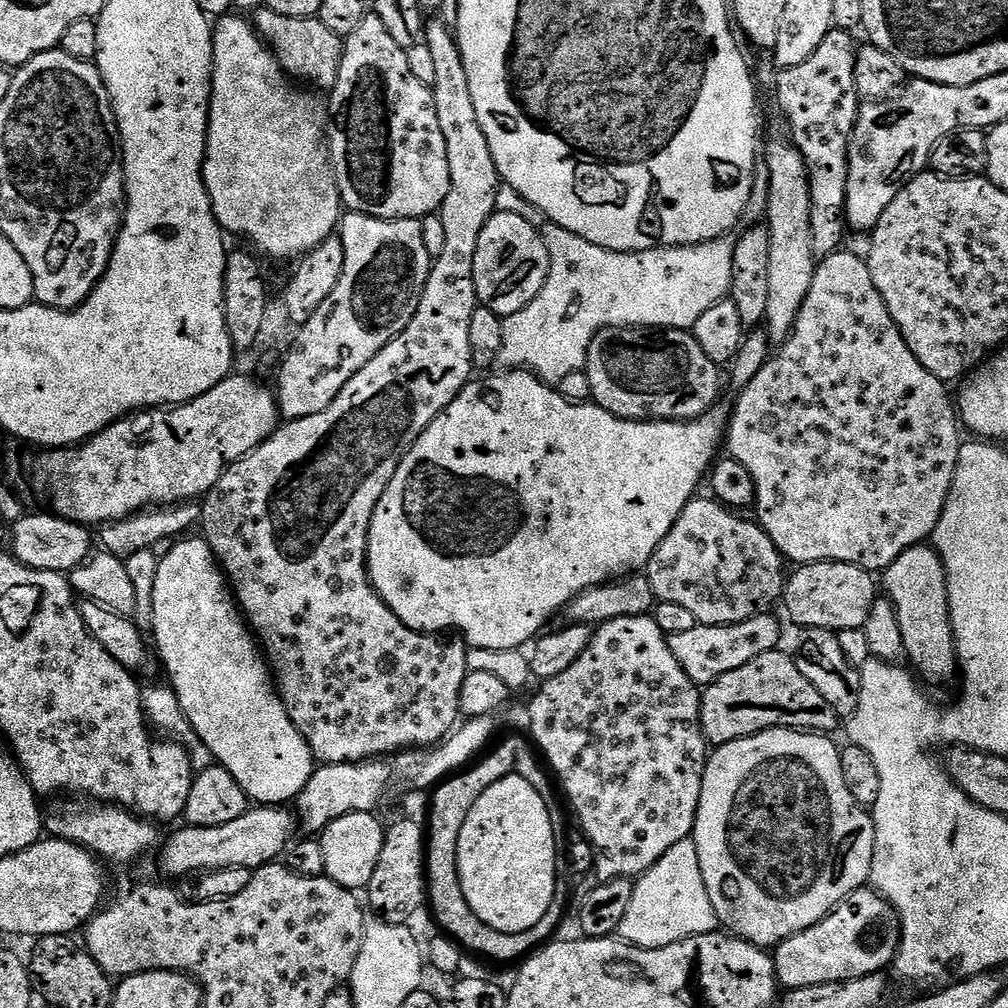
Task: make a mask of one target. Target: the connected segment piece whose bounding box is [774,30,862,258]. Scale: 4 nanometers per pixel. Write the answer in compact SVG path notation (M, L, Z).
M833 30L822 38L822 46L798 66L783 69L775 77L776 104L788 123L786 129L802 154L812 195L812 247L823 258L845 243L846 182L848 181L848 138L851 136L862 103L856 85L856 50L853 33Z

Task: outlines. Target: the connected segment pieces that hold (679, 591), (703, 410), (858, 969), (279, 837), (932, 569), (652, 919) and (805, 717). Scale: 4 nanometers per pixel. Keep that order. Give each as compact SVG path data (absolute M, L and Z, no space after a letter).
M694 498L682 510L678 522L662 538L662 546L654 550L646 575L659 602L675 602L690 610L697 624L741 624L755 616L765 615L772 607L777 607L783 597L786 583L785 561L774 542L765 534L759 523L751 519L743 520L743 515L724 507L715 499Z
M604 328L598 334L594 334L594 342L590 342L588 351L588 363L586 371L590 378L590 390L592 400L602 410L614 414L623 420L697 420L702 414L706 414L717 403L720 396L720 372L721 369L710 358L706 358L706 353L702 351L702 346L692 337L691 331L682 328L662 328L653 330L650 328Z
M865 886L859 888L857 892L850 893L822 922L810 926L810 930L802 930L776 945L774 949L776 976L785 989L862 978L866 974L885 971L895 961L899 950L900 918L896 915L896 909L875 888Z
M252 806L246 814L242 814L242 818L234 818L234 822L226 822L226 826L180 826L159 849L160 868L168 876L188 877L217 872L219 868L230 866L246 866L253 870L263 868L285 855L293 839L292 824L294 828L294 816L287 807Z
M927 543L915 544L910 550L906 550L899 556L895 562L890 565L889 568L883 569L882 577L884 576L884 584L882 580L882 588L886 591L887 599L891 600L892 605L896 607L896 617L898 618L898 626L902 630L902 642L904 643L904 656L907 663L911 665L913 669L918 673L921 681L929 680L932 684L944 684L953 675L954 677L958 672L958 661L956 658L956 640L952 636L952 623L950 622L950 614L948 613L948 583L946 582L946 570L944 569L944 563L940 560L940 554L935 548L929 546Z
M689 838L678 842L678 846L670 846L670 850L658 858L656 865L635 881L630 906L626 918L622 918L618 936L639 948L661 948L691 936L715 932L717 928L716 911L710 902L710 894L706 894L706 882L702 882L702 866L698 866L698 846L695 839Z
M783 650L767 652L730 674L722 674L703 689L700 697L700 725L709 745L719 746L765 732L767 728L794 728L817 734L832 734L842 718L818 694L798 670L795 659Z

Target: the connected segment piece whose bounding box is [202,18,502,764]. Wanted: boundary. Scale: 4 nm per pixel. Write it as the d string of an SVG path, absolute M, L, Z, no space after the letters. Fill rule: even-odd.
M435 19L427 21L423 43L430 46L430 54L434 61L434 82L430 87L434 110L438 110L438 127L442 129L442 138L446 138L446 158L450 162L450 194L446 194L446 202L442 202L438 213L442 218L442 226L446 229L446 243L442 254L432 261L432 269L426 278L418 310L410 326L406 326L406 330L402 330L402 334L391 340L375 358L366 362L366 366L362 366L362 370L358 370L358 374L354 374L354 378L346 382L338 398L334 398L334 402L330 402L330 406L322 410L322 414L310 414L310 418L298 418L281 423L249 456L244 456L236 464L225 468L222 478L202 500L202 538L216 555L216 563L220 565L236 597L241 613L262 645L276 690L286 706L286 714L290 714L290 722L294 722L302 738L306 738L313 757L320 764L346 764L439 745L440 741L457 727L461 719L462 682L466 682L469 673L469 649L459 639L447 644L439 635L415 632L414 629L406 627L398 618L398 614L394 614L394 610L390 610L390 606L386 606L384 599L376 593L376 585L370 579L369 569L368 572L364 569L364 564L366 565L368 560L370 522L374 518L374 510L382 494L386 494L386 486L390 486L390 478L394 478L402 458L412 449L412 443L424 433L426 426L430 426L430 422L434 422L438 414L445 412L450 402L454 402L454 398L458 398L460 392L473 379L470 317L474 315L474 310L478 306L474 286L474 254L478 251L478 238L482 238L482 226L486 226L486 222L490 222L490 218L496 212L496 195L502 186L500 175L494 166L494 154L490 154L490 142L486 142L486 134L482 134L482 126L478 126L478 113L474 111L474 97L470 94L470 78L466 78L466 66L462 62L462 54L456 44L453 29L445 24L443 19Z

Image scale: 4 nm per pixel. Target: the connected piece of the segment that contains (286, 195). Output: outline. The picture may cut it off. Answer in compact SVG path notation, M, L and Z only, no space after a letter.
M240 14L221 16L215 21L212 30L212 99L208 102L208 149L204 151L204 185L212 203L214 218L225 233L232 235L233 232L236 236L245 236L261 257L269 256L272 260L292 262L314 250L314 246L318 246L318 242L322 242L327 236L333 235L342 219L340 188L336 185L336 174L332 171L332 158L328 150L326 108L322 100L320 104L318 97L311 96L316 94L293 83L288 73L276 61L272 49L260 39L259 32L243 18L245 17Z

